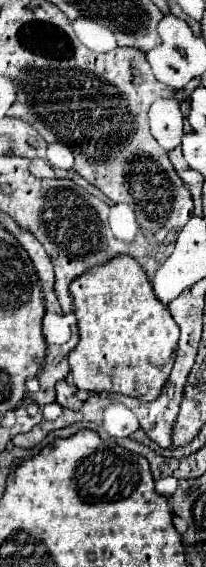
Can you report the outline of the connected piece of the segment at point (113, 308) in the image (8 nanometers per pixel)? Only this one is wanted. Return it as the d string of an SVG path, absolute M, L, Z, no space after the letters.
M116 257L106 265L86 271L84 277L74 279L70 285L70 295L74 299L74 315L78 319L80 343L70 351L70 371L74 385L88 393L122 393L136 397L138 401L154 401L162 387L166 385L178 345L178 325L174 323L168 307L158 301L152 291L152 283L146 273L132 257Z

